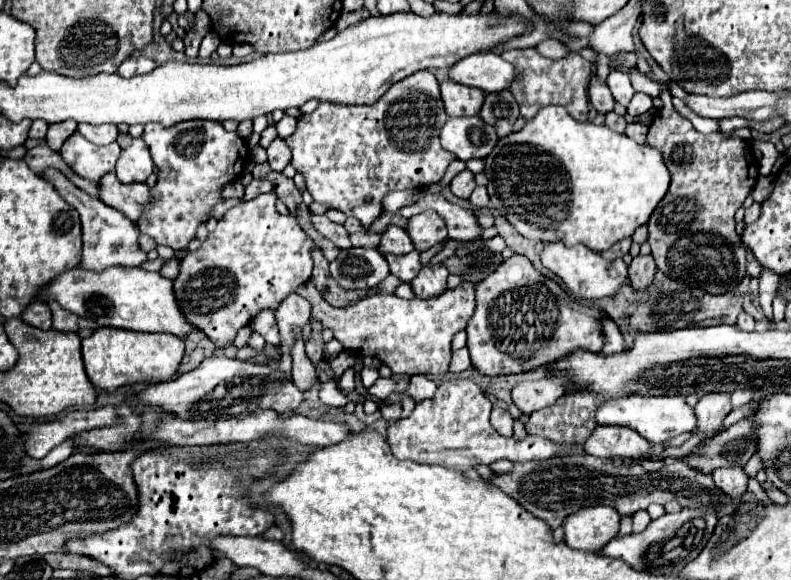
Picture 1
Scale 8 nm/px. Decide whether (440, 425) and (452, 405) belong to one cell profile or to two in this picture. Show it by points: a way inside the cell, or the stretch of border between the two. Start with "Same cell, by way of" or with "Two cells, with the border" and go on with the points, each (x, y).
Same cell, by way of (449, 416)

